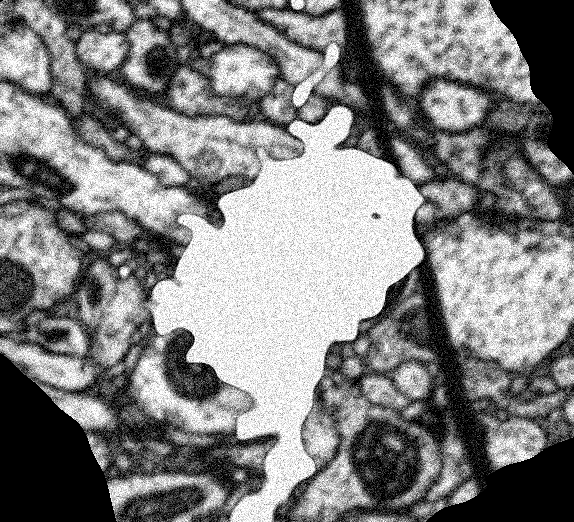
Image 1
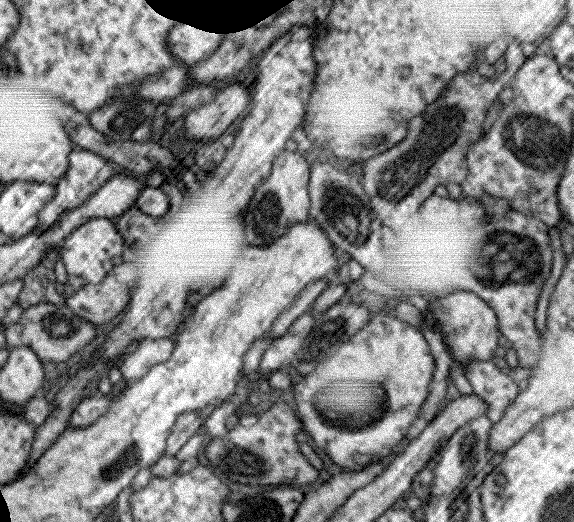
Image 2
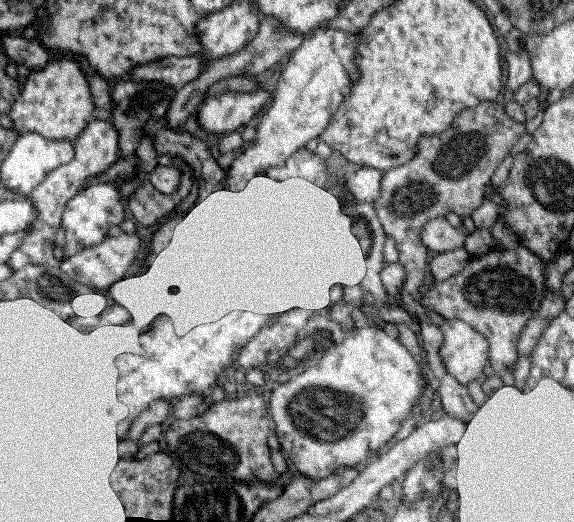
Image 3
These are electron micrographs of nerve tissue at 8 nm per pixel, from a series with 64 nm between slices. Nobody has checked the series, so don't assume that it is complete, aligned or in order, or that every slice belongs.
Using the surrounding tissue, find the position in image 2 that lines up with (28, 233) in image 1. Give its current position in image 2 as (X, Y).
(166, 500)

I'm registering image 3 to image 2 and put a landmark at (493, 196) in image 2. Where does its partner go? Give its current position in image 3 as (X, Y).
(501, 231)

